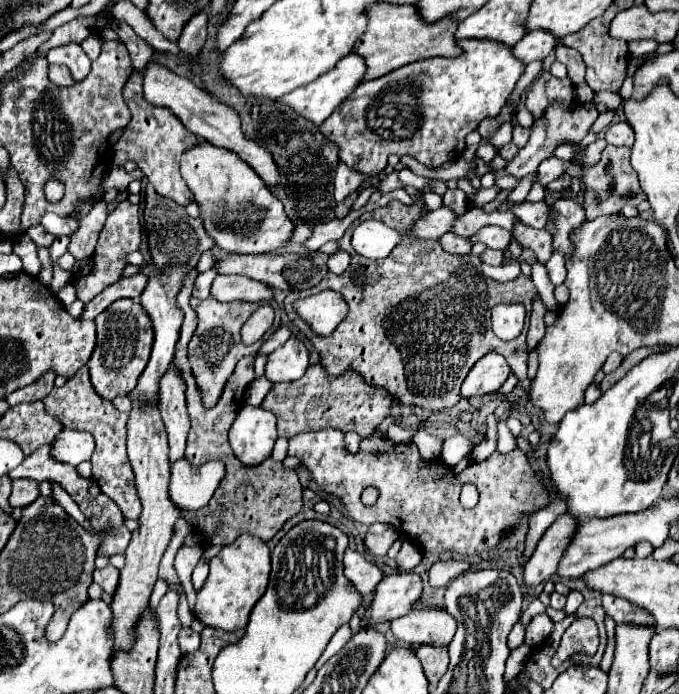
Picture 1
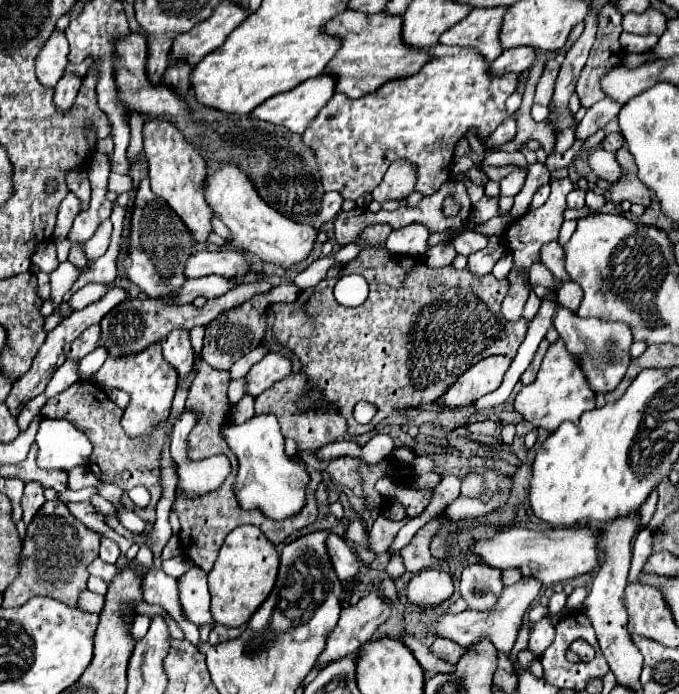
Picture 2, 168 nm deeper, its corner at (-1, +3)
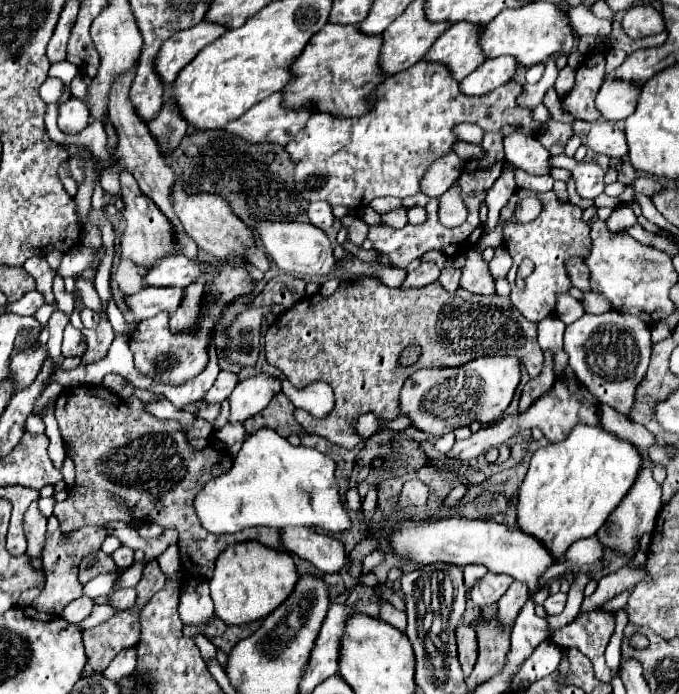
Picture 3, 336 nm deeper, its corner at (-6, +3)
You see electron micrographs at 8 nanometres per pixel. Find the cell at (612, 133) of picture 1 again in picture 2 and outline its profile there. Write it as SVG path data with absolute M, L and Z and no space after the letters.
M617 132L607 134L607 136L603 138L603 142L601 142L601 146L603 146L605 150L609 150L609 152L617 152L623 144L625 144L625 140L623 140L621 134L617 134Z

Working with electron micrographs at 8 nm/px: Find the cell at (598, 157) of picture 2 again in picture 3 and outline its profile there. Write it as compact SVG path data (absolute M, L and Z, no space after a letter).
M640 176L640 178L636 178L636 180L632 182L632 188L634 188L636 192L644 194L644 196L652 196L652 194L656 194L656 192L662 190L660 182L656 182L656 180L648 178L648 176Z

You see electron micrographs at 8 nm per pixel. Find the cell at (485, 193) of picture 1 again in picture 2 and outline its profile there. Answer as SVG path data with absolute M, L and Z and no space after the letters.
M515 166L515 170L501 180L501 196L515 196L521 192L527 178L527 166Z

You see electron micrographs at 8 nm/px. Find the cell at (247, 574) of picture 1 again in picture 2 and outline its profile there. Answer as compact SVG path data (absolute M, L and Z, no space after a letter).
M239 526L233 530L219 550L213 570L209 572L211 614L217 624L241 626L247 624L255 610L271 594L279 572L279 554L257 526Z

